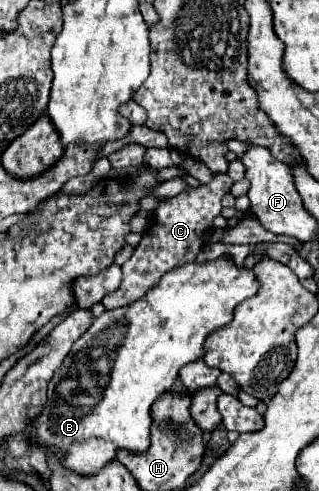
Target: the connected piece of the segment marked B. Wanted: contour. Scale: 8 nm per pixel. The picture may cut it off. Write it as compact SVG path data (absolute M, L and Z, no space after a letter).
M224 253L204 263L184 263L168 271L162 281L158 281L142 299L112 311L104 311L72 345L70 353L48 385L48 403L44 413L40 413L40 417L34 421L40 447L66 455L62 457L62 463L82 475L98 473L116 457L118 449L146 451L150 445L152 403L158 399L158 395L172 387L172 383L178 379L180 367L204 357L206 337L214 329L230 323L234 307L246 297L256 295L258 287L260 281L256 279L254 271L238 267L234 257Z

